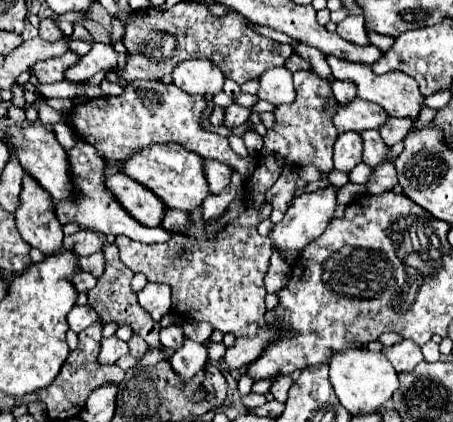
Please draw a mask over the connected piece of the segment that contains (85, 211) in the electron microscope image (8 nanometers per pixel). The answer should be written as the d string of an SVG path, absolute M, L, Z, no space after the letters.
M77 140L77 146L67 150L67 158L69 158L69 174L73 174L73 188L77 192L81 192L81 202L53 202L57 220L61 224L75 222L81 228L95 230L99 234L109 234L109 232L115 236L123 234L137 242L167 242L171 238L171 232L167 232L163 228L147 228L147 226L139 224L123 210L121 204L115 202L113 194L103 184L105 162L103 162L103 158L99 158L99 154L97 154L97 150L93 150L93 146Z

